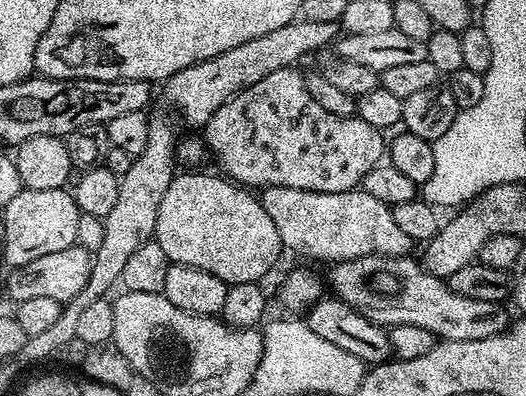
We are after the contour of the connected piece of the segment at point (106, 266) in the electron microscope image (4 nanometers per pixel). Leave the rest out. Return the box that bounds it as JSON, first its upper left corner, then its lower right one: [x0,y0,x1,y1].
[21,19,341,361]

